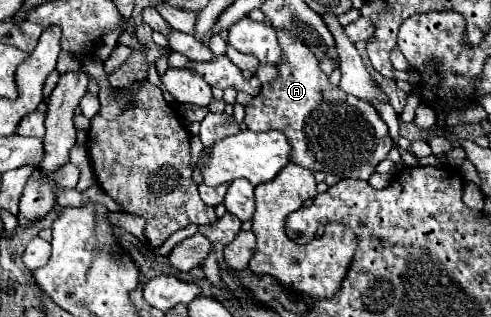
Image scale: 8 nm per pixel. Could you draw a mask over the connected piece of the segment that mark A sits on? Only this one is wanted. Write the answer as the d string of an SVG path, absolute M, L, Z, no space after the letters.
M278 31L278 41L284 51L284 59L278 65L280 75L272 83L262 85L260 95L252 97L250 105L246 105L246 127L250 131L282 131L292 145L290 161L300 167L332 173L340 179L368 181L376 165L394 147L384 119L370 103L332 85L314 53L298 39Z

